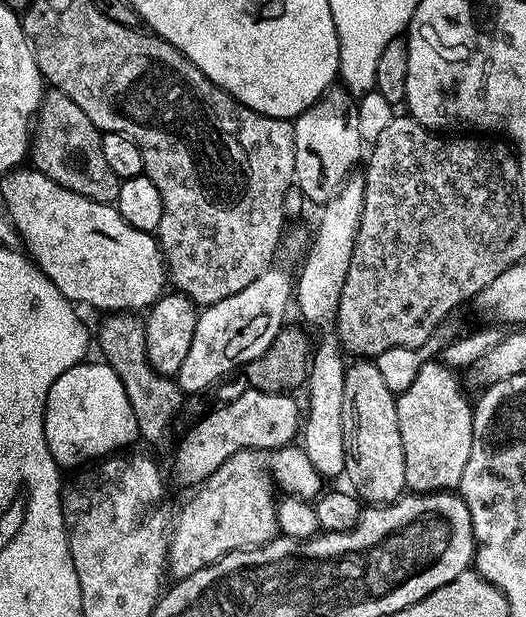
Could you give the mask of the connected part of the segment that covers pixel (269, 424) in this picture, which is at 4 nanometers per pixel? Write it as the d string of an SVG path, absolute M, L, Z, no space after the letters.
M246 388L245 393L238 395L234 401L229 401L226 405L221 405L218 409L213 409L185 438L181 441L181 446L177 449L177 458L173 461L173 473L177 476L177 481L181 485L200 486L220 465L231 455L235 455L244 449L255 449L258 451L268 451L270 449L281 449L282 446L290 444L294 440L293 436L298 436L299 426L303 421L302 410L297 410L296 396L289 393L264 393L258 389Z

